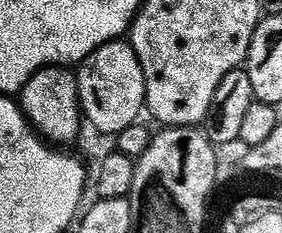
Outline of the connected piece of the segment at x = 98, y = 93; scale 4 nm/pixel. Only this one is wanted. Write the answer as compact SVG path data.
M130 41L107 42L94 50L84 62L78 63L77 77L83 115L101 132L119 135L140 121L139 113L144 113L147 104L145 72L141 72L141 60L137 60Z

